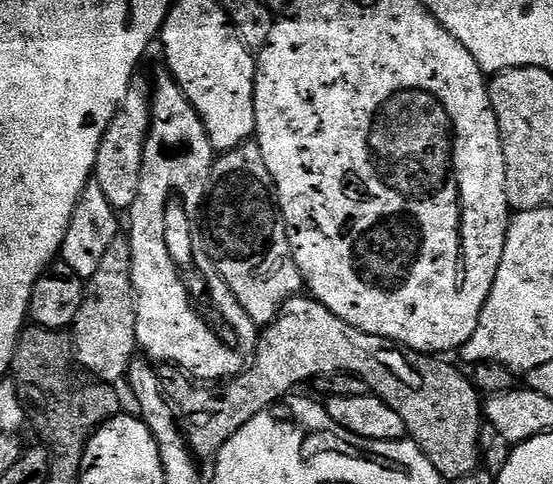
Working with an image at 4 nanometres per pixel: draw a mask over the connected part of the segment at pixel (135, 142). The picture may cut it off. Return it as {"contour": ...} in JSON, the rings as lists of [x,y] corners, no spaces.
{"contour":[[[136,76],[130,81],[128,92],[114,114],[112,124],[102,133],[100,148],[96,152],[96,164],[92,175],[93,181],[100,184],[108,204],[119,212],[129,211],[136,200],[140,188],[140,168],[144,156],[144,144],[150,134],[150,95],[152,82],[149,77]]]}

